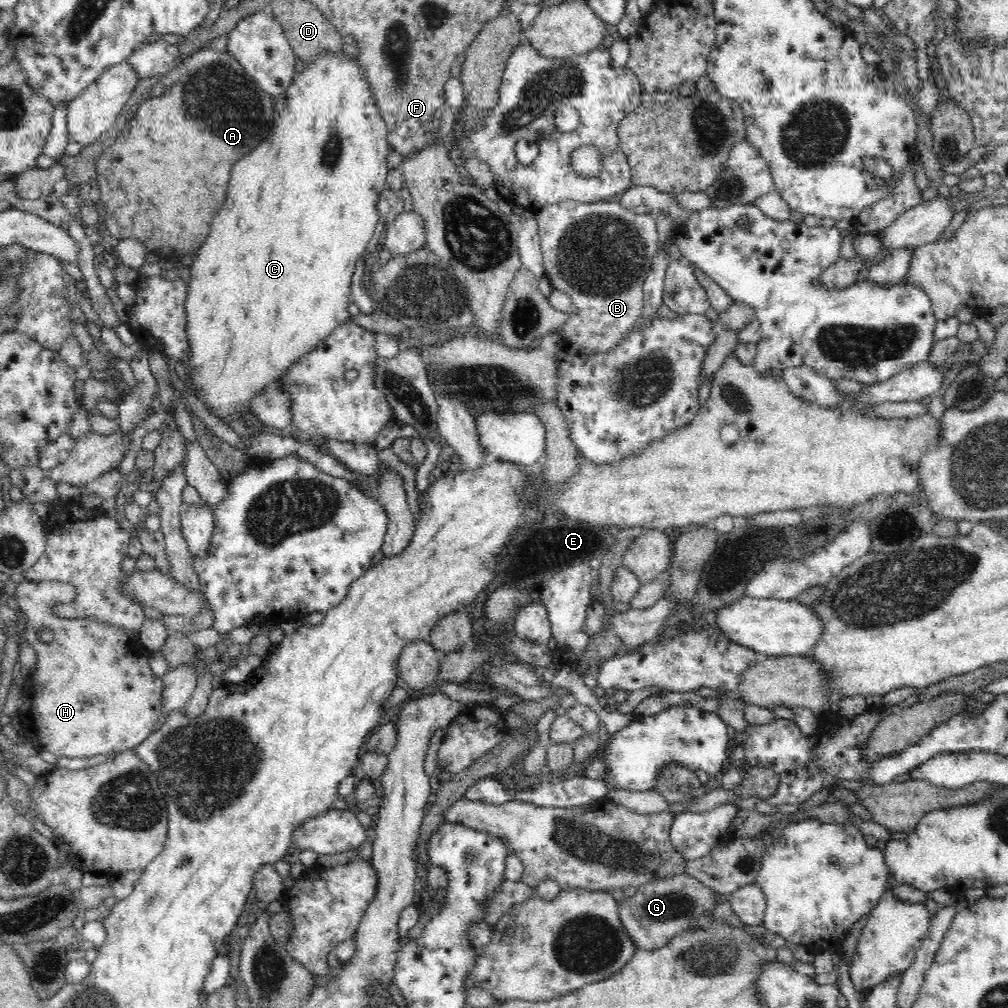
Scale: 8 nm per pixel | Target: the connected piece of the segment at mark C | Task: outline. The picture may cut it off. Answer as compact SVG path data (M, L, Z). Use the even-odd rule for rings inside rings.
M320 53L315 65L309 69L307 67L302 74L297 74L292 85L276 100L278 100L276 102L278 116L274 120L274 128L268 140L264 140L260 148L250 152L246 158L240 160L240 164L232 168L232 180L230 180L224 208L214 216L212 230L189 266L190 276L184 302L186 337L188 337L188 351L190 351L190 358L187 361L192 366L187 378L188 386L194 390L196 397L206 406L206 409L226 425L229 422L225 421L244 422L243 414L254 414L251 400L263 393L270 383L281 380L300 357L312 352L320 341L330 336L336 327L344 324L351 317L348 313L348 304L351 303L351 278L355 271L355 264L360 256L365 254L364 250L378 224L376 202L386 183L386 174L389 169L386 163L389 146L388 129L380 115L380 109L374 105L368 82L354 60L349 60L343 55L336 55L336 53Z

